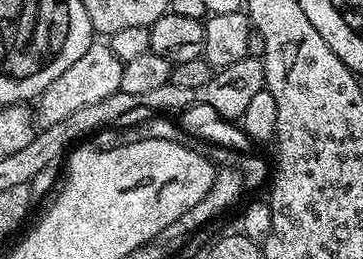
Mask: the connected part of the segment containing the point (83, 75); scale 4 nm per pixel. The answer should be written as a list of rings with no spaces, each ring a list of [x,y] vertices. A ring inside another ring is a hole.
[[[94,41],[87,49],[87,53],[79,57],[79,61],[72,63],[64,73],[59,73],[59,77],[55,77],[55,81],[51,81],[51,85],[47,85],[47,89],[43,89],[43,93],[37,96],[36,126],[43,128],[56,125],[57,122],[71,117],[71,113],[76,113],[78,109],[83,109],[87,105],[96,105],[99,101],[103,101],[103,97],[111,97],[111,93],[121,89],[124,68],[125,64],[119,57],[115,57],[108,42]]]

